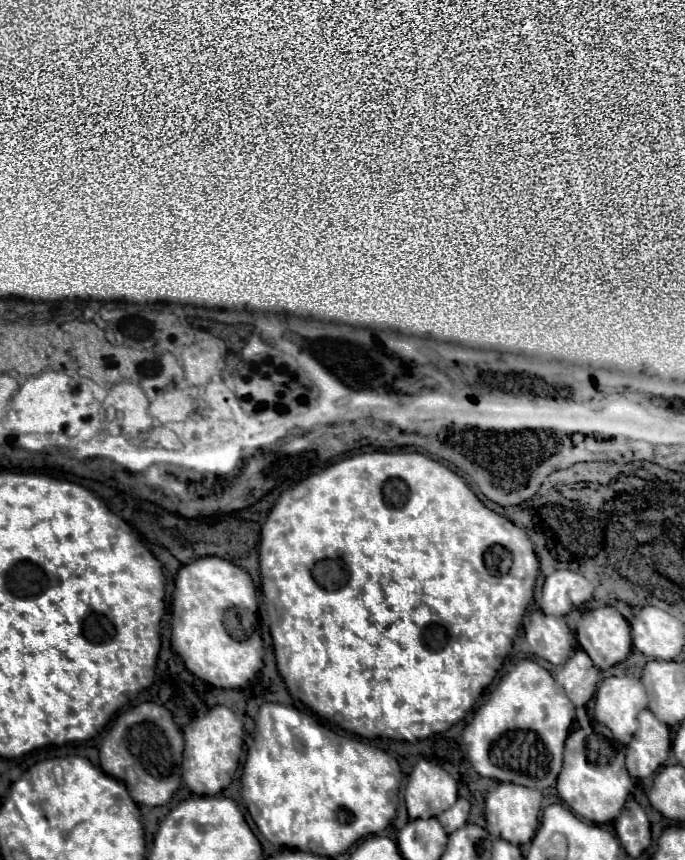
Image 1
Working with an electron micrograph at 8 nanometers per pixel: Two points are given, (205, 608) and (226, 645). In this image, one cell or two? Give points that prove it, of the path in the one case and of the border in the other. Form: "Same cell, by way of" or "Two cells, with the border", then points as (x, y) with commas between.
Same cell, by way of (218, 627)

